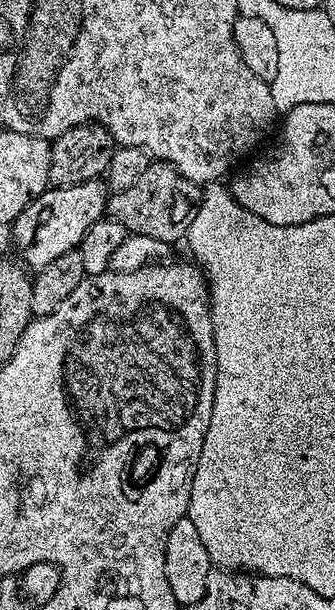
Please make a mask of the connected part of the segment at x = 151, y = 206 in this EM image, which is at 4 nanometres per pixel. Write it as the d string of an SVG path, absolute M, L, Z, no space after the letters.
M165 160L148 163L146 170L125 190L111 192L107 198L106 215L116 220L128 233L137 236L157 238L161 242L174 245L187 234L187 226L193 215L193 196L187 193L188 181L179 171Z

